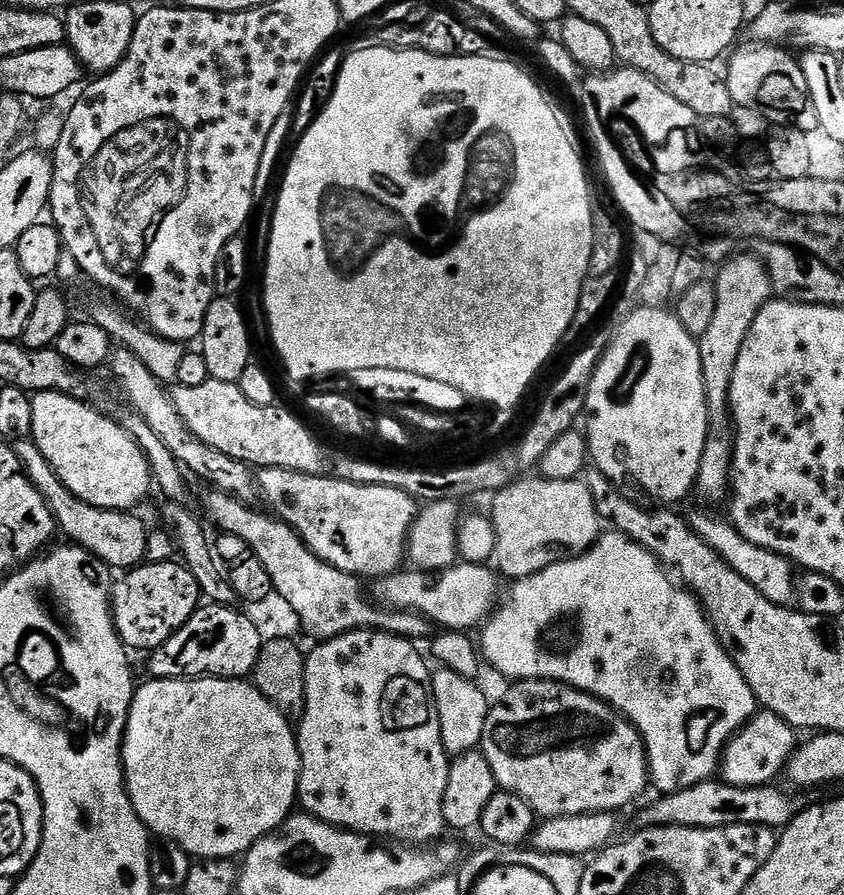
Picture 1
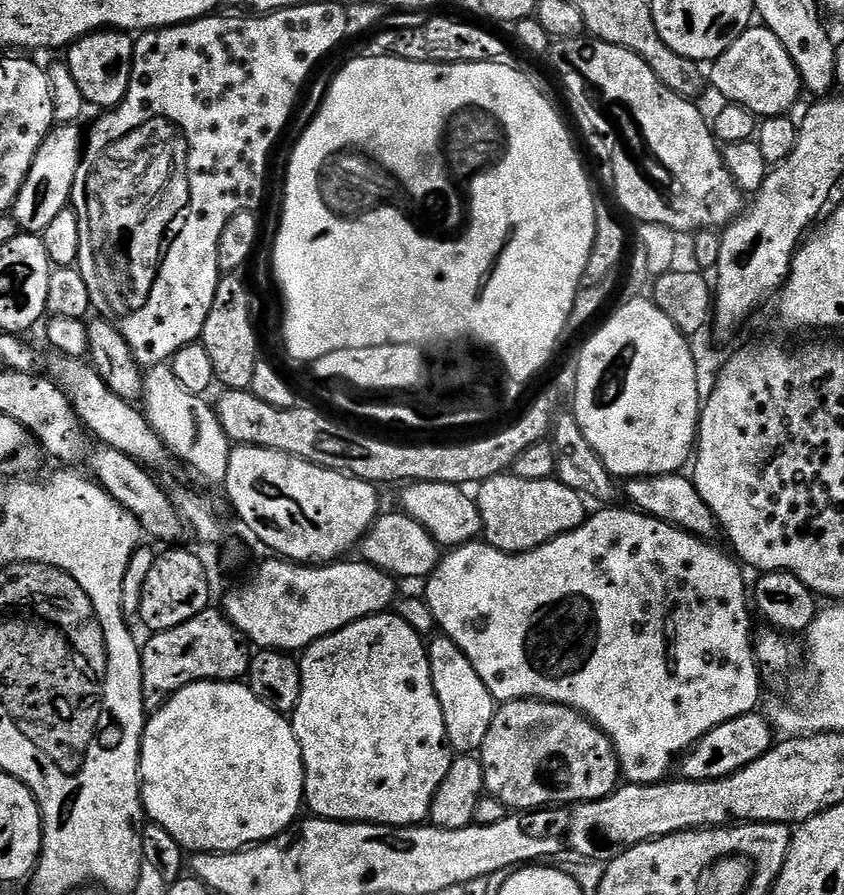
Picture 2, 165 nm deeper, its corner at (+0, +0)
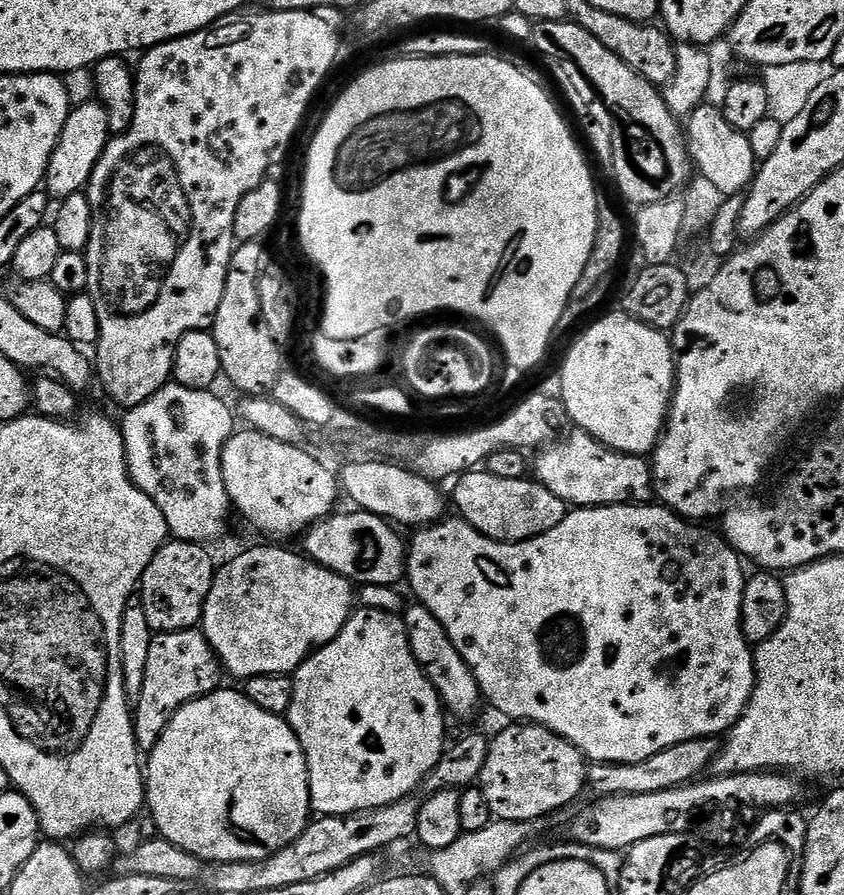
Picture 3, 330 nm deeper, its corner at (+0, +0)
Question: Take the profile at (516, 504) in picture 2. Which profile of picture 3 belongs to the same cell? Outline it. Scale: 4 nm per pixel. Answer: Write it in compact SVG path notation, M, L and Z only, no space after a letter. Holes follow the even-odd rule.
M469 470L455 484L450 500L460 511L457 512L459 519L467 522L475 532L503 544L517 544L538 534L546 534L546 530L554 530L570 511L569 505L558 498L558 494L550 494L546 486L532 478L507 480L494 478L494 474L487 470Z

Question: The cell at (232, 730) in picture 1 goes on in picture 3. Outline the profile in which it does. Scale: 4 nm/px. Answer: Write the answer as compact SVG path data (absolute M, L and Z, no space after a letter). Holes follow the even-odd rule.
M221 686L216 691L178 709L172 715L170 726L166 726L162 738L158 738L151 752L147 753L146 808L147 811L152 811L149 812L150 818L155 822L156 831L163 839L194 854L202 862L225 864L226 862L250 862L270 858L278 850L290 846L290 842L294 842L294 838L298 838L302 830L306 830L306 826L310 823L312 799L308 785L308 767L300 739L294 734L294 730L288 725L285 717L266 714L266 710L262 710L262 706L254 706L254 702L250 702L250 698L244 695L243 691L231 692L227 686Z

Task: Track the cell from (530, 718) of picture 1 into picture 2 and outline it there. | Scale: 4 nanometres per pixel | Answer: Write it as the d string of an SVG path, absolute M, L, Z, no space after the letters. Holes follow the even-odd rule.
M510 700L496 709L494 722L486 734L486 742L478 753L484 767L487 795L501 800L508 810L543 810L549 806L582 804L585 800L601 800L615 792L622 780L620 764L612 740L582 712L546 700Z

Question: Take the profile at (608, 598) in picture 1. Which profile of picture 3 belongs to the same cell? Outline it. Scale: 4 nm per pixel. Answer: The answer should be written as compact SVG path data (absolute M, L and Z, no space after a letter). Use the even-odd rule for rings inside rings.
M653 502L653 503L651 503L651 504L615 504L615 505L614 505L614 506L605 506L605 507L604 507L604 508L578 508L578 509L575 509L575 510L572 510L572 511L569 511L569 513L568 513L568 516L567 516L567 517L566 517L566 518L562 518L562 522L558 522L558 526L554 526L554 530L546 530L546 534L538 534L538 535L537 535L537 536L535 536L535 537L534 537L534 538L530 538L530 539L529 539L529 540L523 540L523 541L522 541L522 542L518 542L518 543L517 543L517 544L503 544L503 543L502 543L502 542L498 542L498 541L497 541L497 540L491 540L491 539L490 539L490 538L486 538L486 537L485 537L485 536L484 536L484 535L483 535L483 534L481 534L481 533L480 533L480 532L475 532L475 530L474 530L474 529L472 529L472 527L471 527L471 526L470 526L470 525L468 525L468 524L467 524L467 522L465 522L465 521L464 521L464 520L461 520L461 519L459 519L459 518L453 518L453 520L451 520L451 518L445 518L445 519L443 519L443 520L441 520L441 521L439 521L439 522L437 522L437 523L435 523L435 524L433 524L433 525L431 525L431 526L425 526L425 527L423 527L423 528L421 528L421 529L419 529L419 531L417 531L417 532L416 532L416 533L415 533L415 535L413 535L413 536L416 536L416 537L414 537L414 538L413 538L413 540L410 540L410 543L409 543L409 544L408 544L408 545L407 545L407 548L406 548L406 551L407 551L407 553L408 553L408 563L407 563L407 565L406 565L406 580L407 580L407 583L409 583L409 582L410 582L410 583L412 583L412 592L413 592L413 594L414 594L414 595L416 595L416 597L415 597L415 599L416 599L416 600L417 600L417 601L419 601L419 603L422 603L422 604L424 604L424 605L425 605L425 606L426 606L426 610L430 610L430 614L434 614L434 618L438 618L438 622L442 622L442 626L446 626L446 634L450 634L450 642L454 642L454 646L455 646L455 647L456 647L456 649L457 649L457 650L458 650L458 654L462 654L462 658L463 658L463 659L464 659L464 660L465 660L465 661L466 661L466 662L467 662L467 663L468 663L468 665L469 665L469 666L470 666L470 670L471 670L471 671L472 671L472 673L473 673L473 674L474 674L474 678L475 678L475 679L476 679L476 681L477 681L477 682L478 682L478 686L479 686L479 687L480 687L480 694L481 694L481 697L483 697L483 699L484 699L484 700L485 700L485 701L487 701L487 703L488 703L488 700L489 700L489 702L490 702L490 703L492 703L492 704L493 704L493 706L494 706L494 707L496 707L496 708L497 708L497 710L498 710L498 711L500 711L500 712L501 712L501 714L502 714L502 715L504 715L504 716L509 716L509 718L510 718L510 719L512 719L512 720L509 720L509 721L512 721L512 722L524 722L524 721L528 721L528 722L531 722L531 723L534 723L534 724L539 724L539 725L540 725L540 727L542 727L542 728L548 728L548 729L550 729L550 731L551 731L551 732L553 732L553 733L554 733L554 734L558 734L558 735L559 735L559 736L560 736L560 737L562 737L562 739L563 739L563 740L568 740L568 741L569 741L569 742L570 742L570 743L571 743L571 744L573 744L573 745L574 745L574 747L576 747L576 748L577 748L577 749L578 749L578 750L579 750L579 752L581 752L581 753L582 753L582 754L583 754L583 755L584 755L584 757L586 757L586 758L587 758L587 759L588 759L588 760L589 760L589 761L592 761L592 762L595 762L595 763L597 763L597 764L637 764L637 763L638 763L638 762L646 762L646 758L654 758L654 754L662 754L662 750L670 750L670 746L678 746L678 745L679 745L679 744L681 744L681 743L682 743L682 742L690 742L690 741L691 741L691 740L706 740L706 739L709 739L709 738L716 738L716 737L719 737L719 735L718 735L718 734L719 734L719 732L724 732L724 733L727 733L727 732L728 732L728 731L729 731L729 730L730 730L730 729L731 729L731 728L733 728L733 726L734 726L734 725L736 725L736 724L737 724L737 723L738 723L738 721L739 721L739 720L740 720L740 715L741 715L741 714L742 714L742 713L744 713L744 712L745 712L745 711L746 711L746 710L747 710L747 709L748 709L748 703L749 703L749 702L750 702L750 698L751 698L751 697L752 697L752 691L753 691L753 690L754 690L754 686L755 686L755 685L756 685L756 661L755 661L755 659L754 659L754 648L753 648L753 645L751 645L751 644L749 644L749 643L748 643L748 640L747 640L747 638L745 638L745 637L744 637L744 631L743 631L743 630L742 630L742 594L743 594L743 593L744 593L744 582L745 582L745 579L746 579L746 571L745 571L745 572L744 572L744 568L743 568L743 566L744 566L744 567L745 567L745 565L744 565L744 564L743 564L743 563L742 563L742 557L741 557L741 555L740 555L740 553L739 553L739 552L737 552L737 551L736 551L736 549L735 549L735 548L733 548L733 547L732 547L732 545L731 545L731 544L729 544L729 543L728 543L728 541L727 541L727 539L725 539L725 537L724 537L724 536L723 536L723 535L720 535L720 534L717 534L717 536L715 536L715 534L714 534L714 533L712 533L712 532L707 532L707 530L706 530L706 529L704 529L704 528L707 528L707 527L704 527L704 526L701 526L701 525L700 525L700 524L699 524L699 523L696 523L696 522L689 522L689 521L687 521L687 520L685 520L685 519L684 519L684 517L683 517L683 516L678 516L678 515L676 515L676 513L675 513L675 512L673 512L673 511L672 511L672 509L671 509L671 508L665 508L665 507L663 507L663 506L661 506L661 505L660 505L660 504L659 504L659 503L656 503L656 502Z

